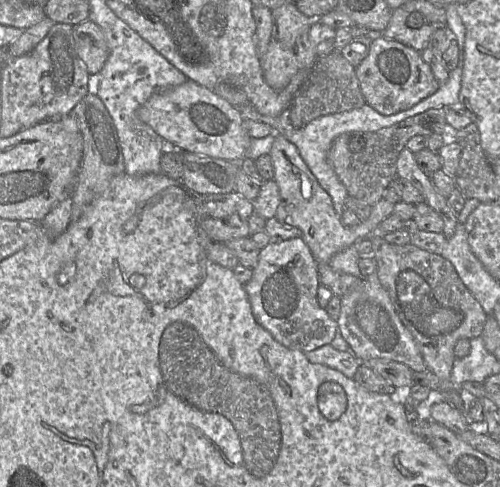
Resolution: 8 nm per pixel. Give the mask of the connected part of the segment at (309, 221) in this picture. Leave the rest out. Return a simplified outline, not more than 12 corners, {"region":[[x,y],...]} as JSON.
{"region":[[292,142],[269,155],[281,199],[275,218],[302,231],[318,263],[378,234],[381,199],[346,228]]}

